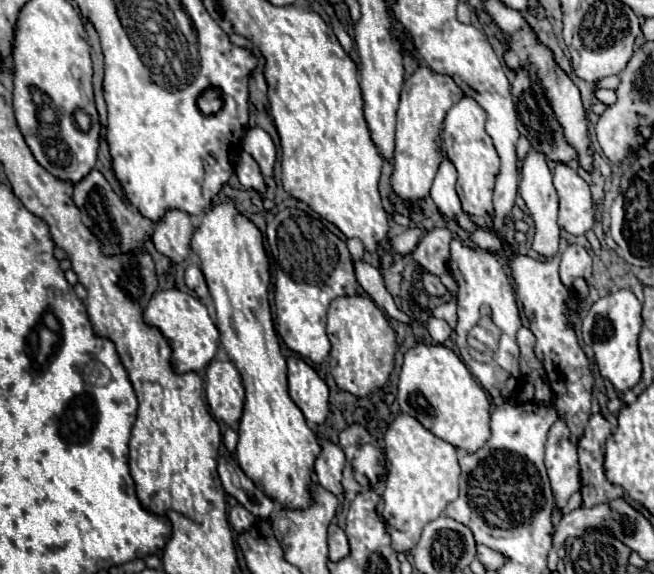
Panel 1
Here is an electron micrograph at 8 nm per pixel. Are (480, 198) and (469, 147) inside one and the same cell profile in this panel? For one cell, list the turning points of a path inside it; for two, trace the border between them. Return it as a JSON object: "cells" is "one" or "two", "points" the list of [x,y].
{"cells":"one","points":[[482,194]]}

